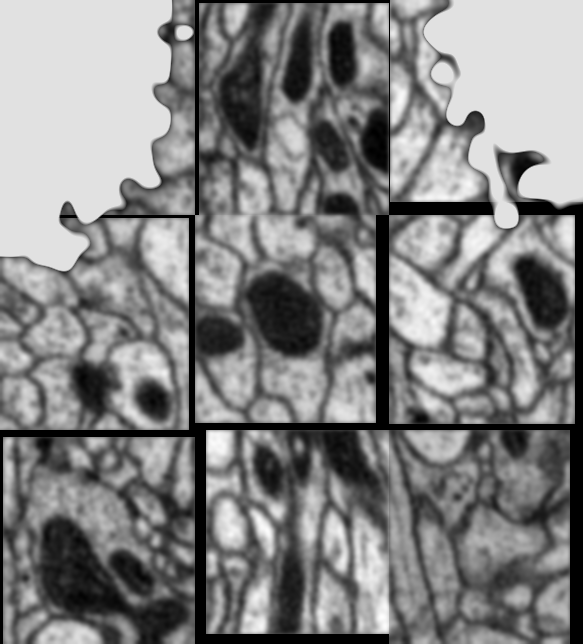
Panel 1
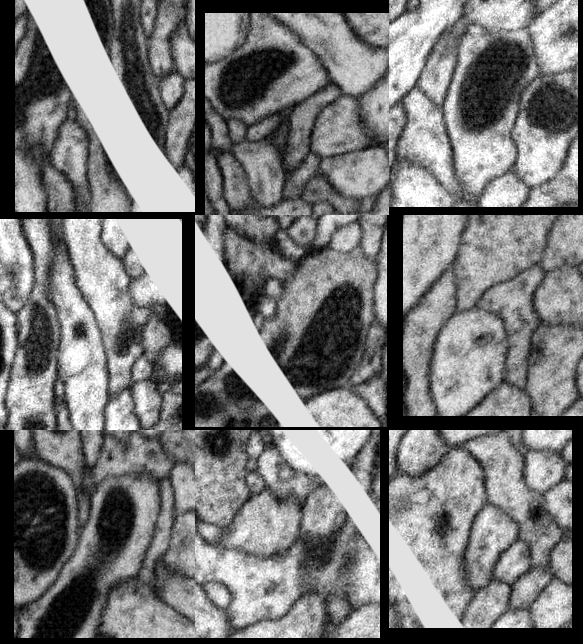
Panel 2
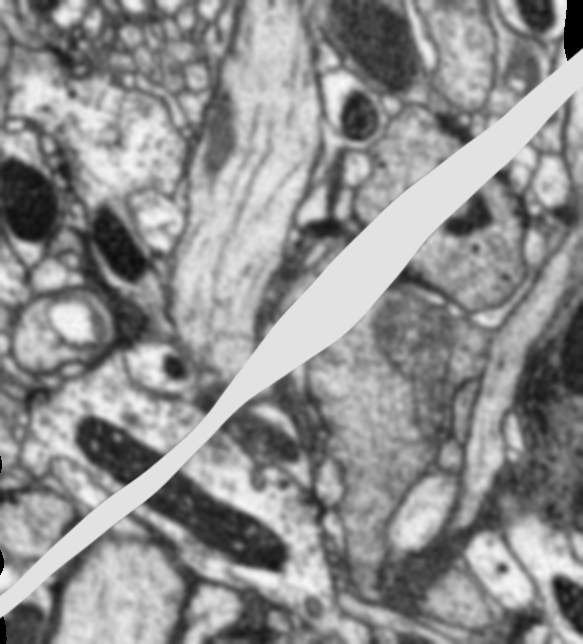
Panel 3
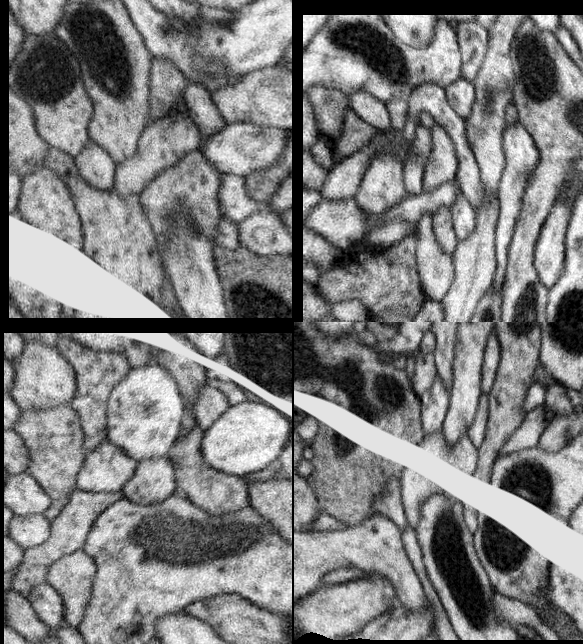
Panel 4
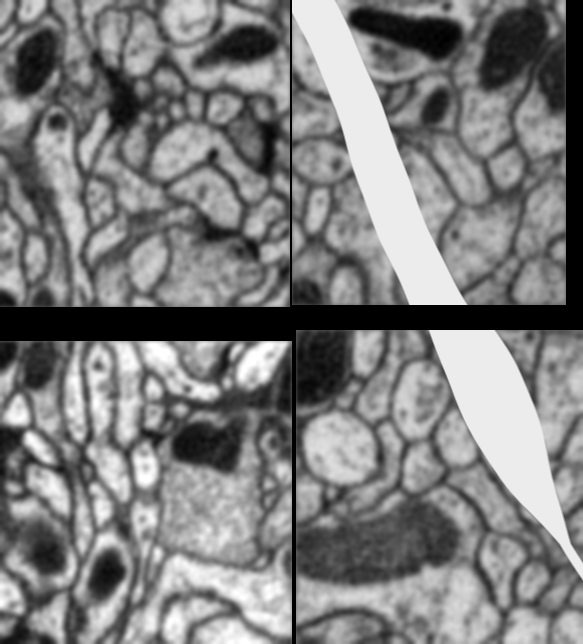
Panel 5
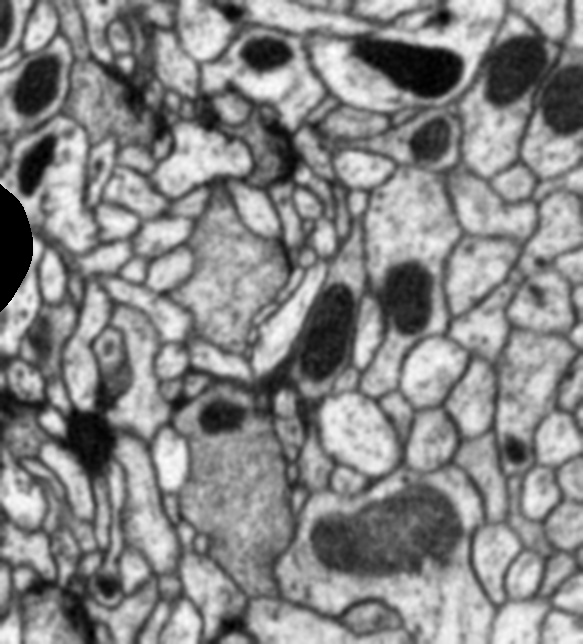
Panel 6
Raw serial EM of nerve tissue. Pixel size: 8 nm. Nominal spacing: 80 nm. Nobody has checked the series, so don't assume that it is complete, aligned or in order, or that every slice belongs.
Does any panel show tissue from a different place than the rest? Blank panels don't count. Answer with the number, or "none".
3

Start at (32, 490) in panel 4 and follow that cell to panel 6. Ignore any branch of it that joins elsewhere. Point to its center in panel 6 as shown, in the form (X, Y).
(558, 440)

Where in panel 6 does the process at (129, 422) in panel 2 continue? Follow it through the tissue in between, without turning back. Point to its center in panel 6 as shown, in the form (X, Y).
(171, 456)

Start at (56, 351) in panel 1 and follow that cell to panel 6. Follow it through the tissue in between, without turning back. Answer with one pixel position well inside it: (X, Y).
(544, 304)

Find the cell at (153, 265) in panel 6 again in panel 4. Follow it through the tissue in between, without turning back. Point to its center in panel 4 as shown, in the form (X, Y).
(436, 272)

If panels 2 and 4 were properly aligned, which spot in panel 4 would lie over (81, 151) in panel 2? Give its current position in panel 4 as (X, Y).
(510, 147)

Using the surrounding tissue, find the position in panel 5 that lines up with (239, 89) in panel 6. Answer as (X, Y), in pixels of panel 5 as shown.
(234, 75)

